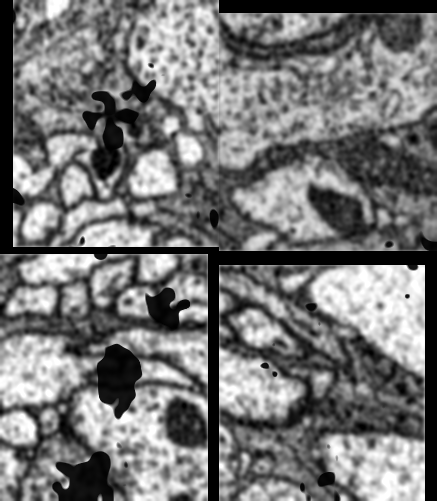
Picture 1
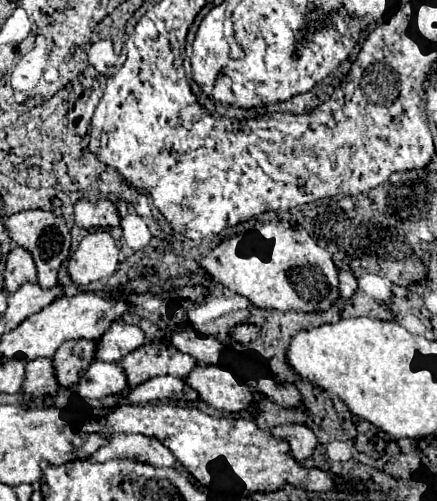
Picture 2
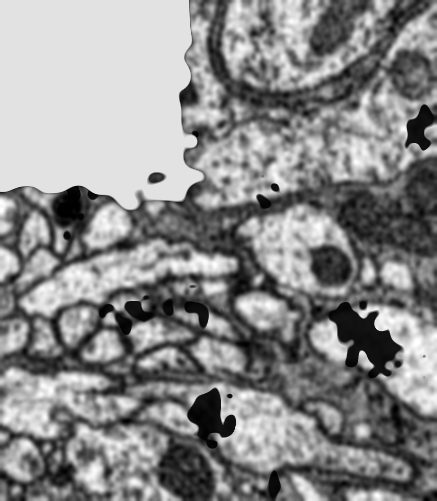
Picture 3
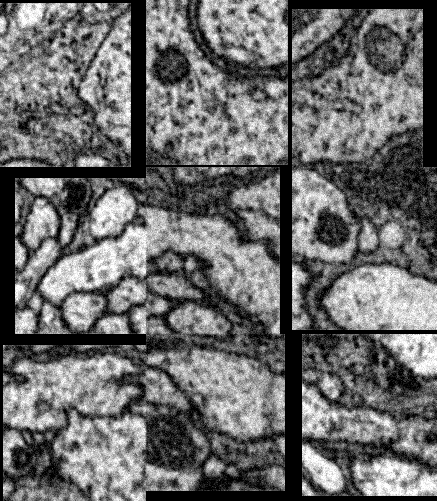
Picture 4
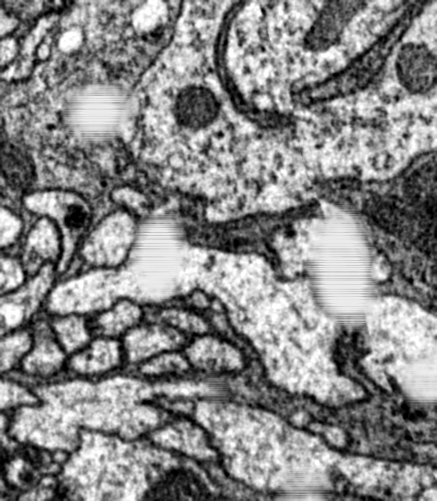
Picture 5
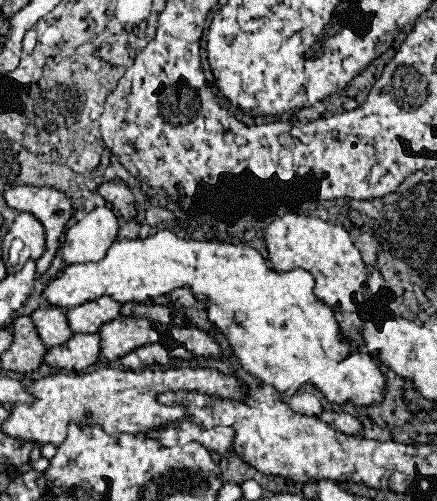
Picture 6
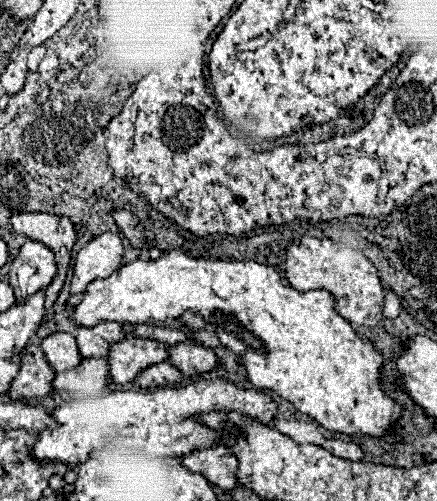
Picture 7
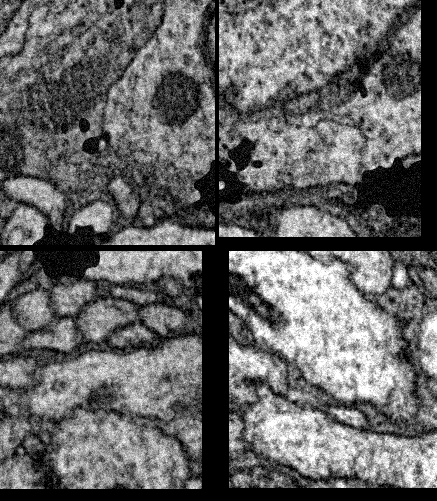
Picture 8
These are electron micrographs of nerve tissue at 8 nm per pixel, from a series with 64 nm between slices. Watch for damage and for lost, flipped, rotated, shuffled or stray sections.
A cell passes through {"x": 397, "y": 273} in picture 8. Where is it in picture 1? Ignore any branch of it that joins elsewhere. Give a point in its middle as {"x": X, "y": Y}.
{"x": 385, "y": 218}

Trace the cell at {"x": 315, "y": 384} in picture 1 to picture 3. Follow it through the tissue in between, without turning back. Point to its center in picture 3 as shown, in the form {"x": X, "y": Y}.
{"x": 332, "y": 419}

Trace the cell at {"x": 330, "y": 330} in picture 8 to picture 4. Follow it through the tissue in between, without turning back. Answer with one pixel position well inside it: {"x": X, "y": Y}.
{"x": 244, "y": 273}

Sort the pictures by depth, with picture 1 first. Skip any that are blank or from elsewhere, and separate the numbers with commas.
1, 2, 3, 4, 5, 6, 7, 8

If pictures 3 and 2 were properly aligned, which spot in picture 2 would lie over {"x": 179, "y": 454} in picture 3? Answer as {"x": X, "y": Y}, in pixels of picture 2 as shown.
{"x": 157, "y": 488}

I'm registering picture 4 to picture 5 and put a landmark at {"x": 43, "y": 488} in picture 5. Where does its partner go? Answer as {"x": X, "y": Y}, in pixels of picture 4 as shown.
{"x": 37, "y": 468}

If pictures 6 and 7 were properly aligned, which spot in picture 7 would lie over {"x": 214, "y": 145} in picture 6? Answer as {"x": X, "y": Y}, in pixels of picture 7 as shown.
{"x": 222, "y": 164}

